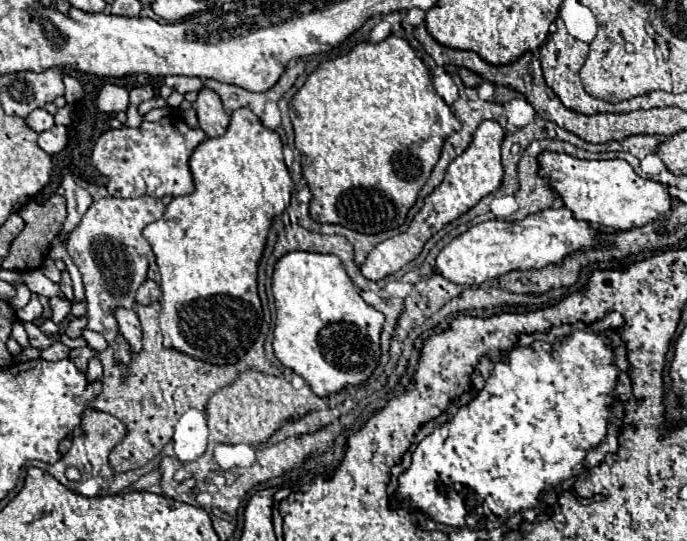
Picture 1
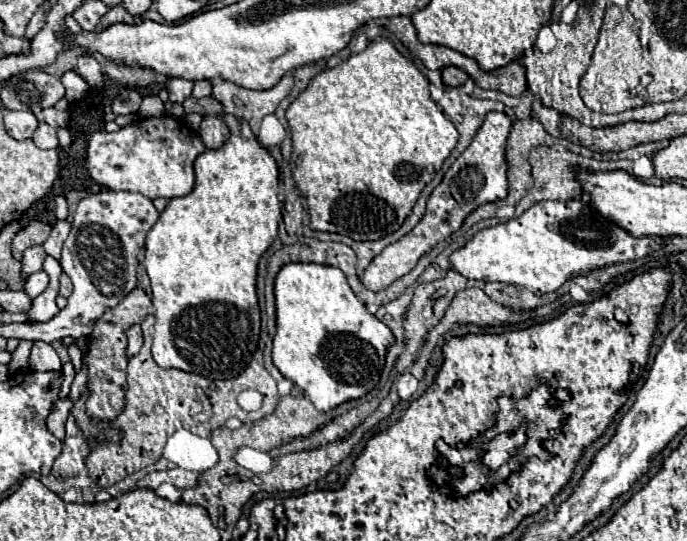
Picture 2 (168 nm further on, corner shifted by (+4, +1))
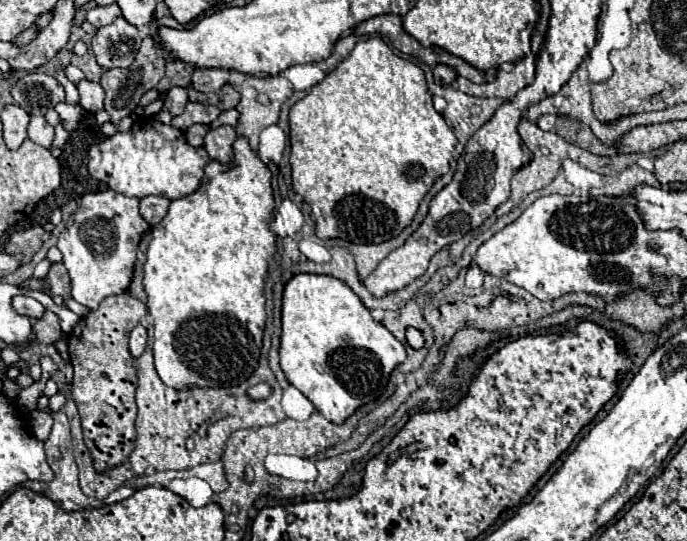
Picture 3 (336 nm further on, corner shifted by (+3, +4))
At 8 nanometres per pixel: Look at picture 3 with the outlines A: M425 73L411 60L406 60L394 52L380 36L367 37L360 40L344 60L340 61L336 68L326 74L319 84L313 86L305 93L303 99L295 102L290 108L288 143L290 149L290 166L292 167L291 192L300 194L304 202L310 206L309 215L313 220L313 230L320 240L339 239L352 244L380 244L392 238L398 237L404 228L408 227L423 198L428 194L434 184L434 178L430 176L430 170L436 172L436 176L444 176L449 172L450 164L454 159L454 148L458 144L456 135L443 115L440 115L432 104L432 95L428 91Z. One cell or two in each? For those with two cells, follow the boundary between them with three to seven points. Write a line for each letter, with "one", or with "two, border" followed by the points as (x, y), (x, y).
A: one

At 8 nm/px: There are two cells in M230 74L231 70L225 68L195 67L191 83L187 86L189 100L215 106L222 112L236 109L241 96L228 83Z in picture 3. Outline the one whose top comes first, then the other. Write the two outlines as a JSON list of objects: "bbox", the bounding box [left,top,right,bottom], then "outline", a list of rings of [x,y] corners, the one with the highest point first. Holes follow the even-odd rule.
[{"bbox":[190,67,231,92],"outline":[[[195,67],[190,84],[198,92],[214,92],[229,82],[230,74],[231,70],[225,70],[225,68]]]},{"bbox":[187,83,241,112],"outline":[[[227,83],[215,90],[214,92],[202,93],[198,92],[198,90],[194,89],[191,84],[187,86],[188,90],[188,98],[193,102],[201,102],[202,104],[209,104],[210,106],[215,106],[218,110],[224,112],[225,110],[229,111],[232,109],[236,109],[237,104],[239,104],[239,100],[241,96],[239,96],[239,92],[234,89],[231,84]]]}]

